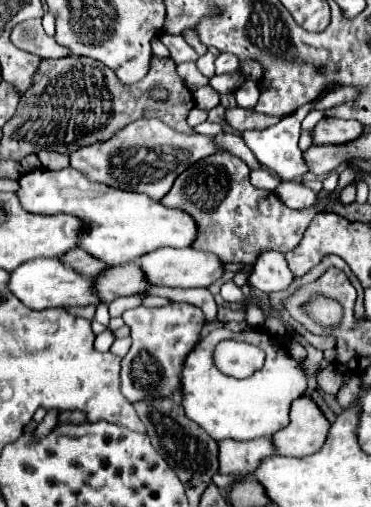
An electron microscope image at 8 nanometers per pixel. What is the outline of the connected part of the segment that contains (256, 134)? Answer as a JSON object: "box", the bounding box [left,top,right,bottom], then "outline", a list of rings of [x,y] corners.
{"box":[242,84,337,180],"outline":[[[331,84],[327,87],[329,89],[326,89],[316,100],[306,104],[306,106],[302,106],[302,108],[298,108],[298,110],[292,112],[290,116],[280,118],[278,124],[266,128],[266,130],[242,132],[242,138],[244,138],[246,146],[252,150],[252,154],[254,154],[268,170],[272,170],[274,174],[278,174],[280,180],[300,180],[300,178],[308,172],[308,168],[306,168],[306,164],[304,164],[304,160],[302,160],[302,150],[298,148],[300,122],[304,120],[304,116],[310,112],[310,108],[313,108],[314,104],[316,104],[320,98],[323,98],[328,92],[331,92],[336,87],[337,86],[334,86],[334,84]]]}

